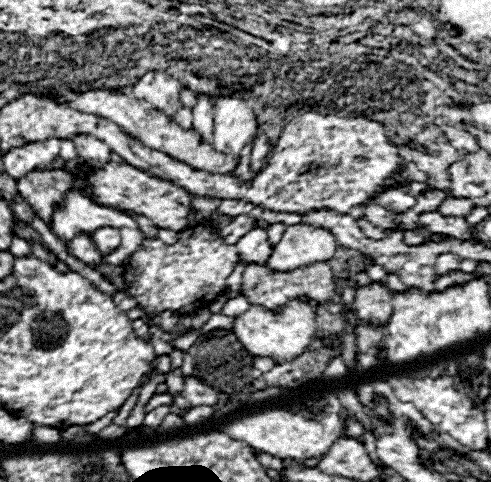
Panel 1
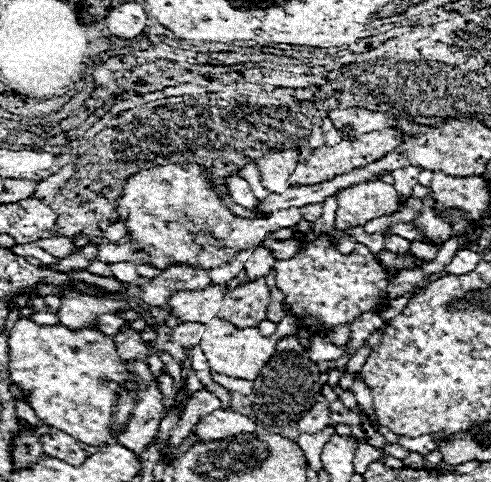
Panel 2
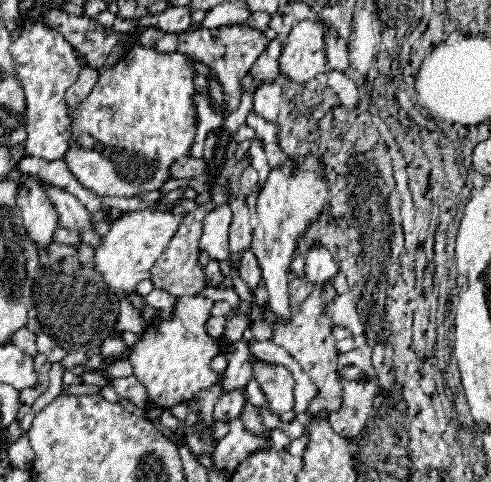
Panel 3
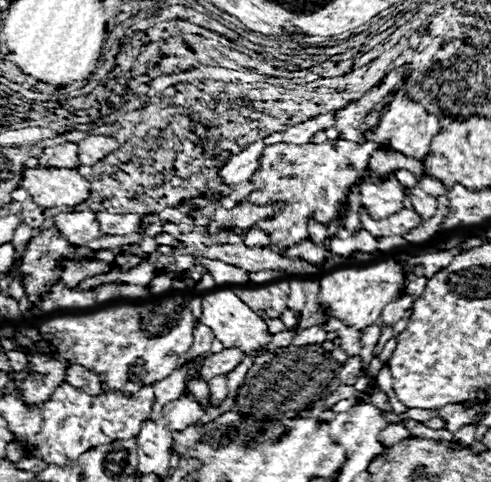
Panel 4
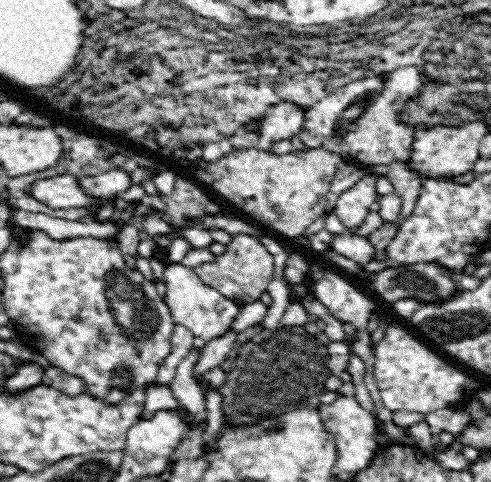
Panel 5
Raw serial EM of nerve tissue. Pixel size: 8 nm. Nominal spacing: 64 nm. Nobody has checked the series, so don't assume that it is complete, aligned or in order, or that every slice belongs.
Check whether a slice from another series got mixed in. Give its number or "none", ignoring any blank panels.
none

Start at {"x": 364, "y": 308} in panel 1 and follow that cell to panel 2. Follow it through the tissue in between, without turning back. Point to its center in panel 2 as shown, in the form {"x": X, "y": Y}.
{"x": 133, "y": 349}

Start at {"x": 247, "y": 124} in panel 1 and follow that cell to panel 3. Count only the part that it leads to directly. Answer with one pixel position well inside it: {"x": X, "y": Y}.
{"x": 343, "y": 311}

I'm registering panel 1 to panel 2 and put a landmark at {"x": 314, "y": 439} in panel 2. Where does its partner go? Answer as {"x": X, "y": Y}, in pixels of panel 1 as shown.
{"x": 195, "y": 412}

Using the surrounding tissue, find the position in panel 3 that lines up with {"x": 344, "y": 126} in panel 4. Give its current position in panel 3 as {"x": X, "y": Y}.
{"x": 356, "y": 352}

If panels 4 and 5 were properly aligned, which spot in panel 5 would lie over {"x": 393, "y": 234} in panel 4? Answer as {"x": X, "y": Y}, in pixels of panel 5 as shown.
{"x": 360, "y": 237}

